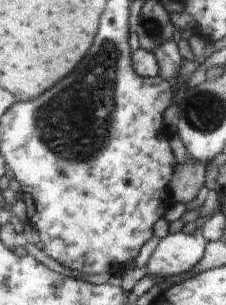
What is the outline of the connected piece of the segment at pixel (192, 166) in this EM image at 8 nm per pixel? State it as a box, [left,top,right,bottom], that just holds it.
[170,158,208,204]

